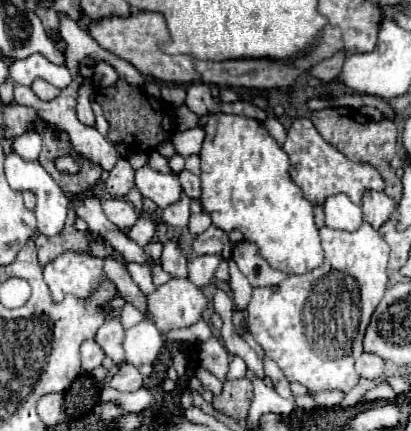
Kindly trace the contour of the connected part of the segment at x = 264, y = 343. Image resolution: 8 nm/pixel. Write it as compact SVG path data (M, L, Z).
M366 222L354 232L322 226L320 238L324 248L322 266L302 276L288 276L284 282L280 282L280 286L254 288L248 304L248 326L254 340L264 348L264 354L278 364L288 380L300 382L312 394L328 390L350 392L360 380L354 370L354 362L362 354L366 326L388 286L386 264L390 250L380 234Z

